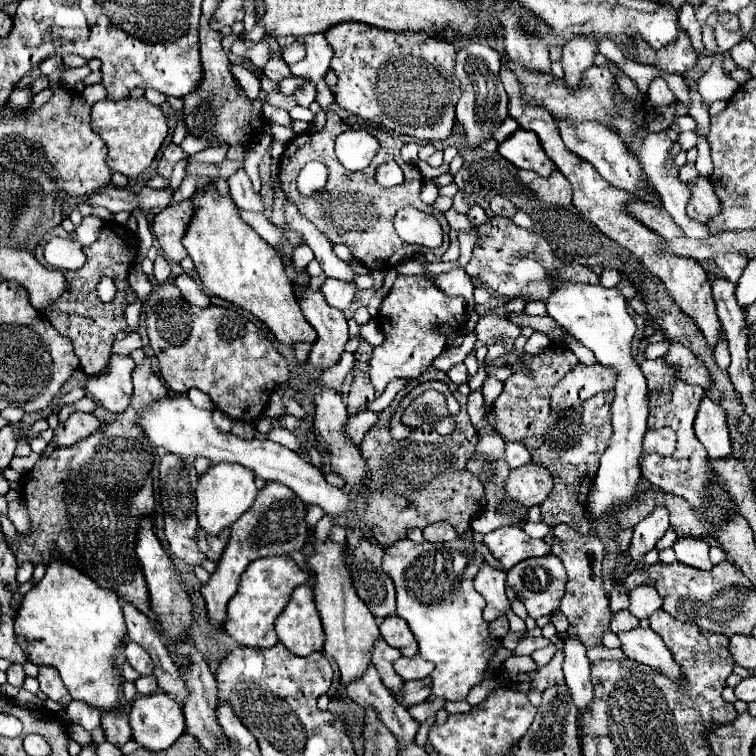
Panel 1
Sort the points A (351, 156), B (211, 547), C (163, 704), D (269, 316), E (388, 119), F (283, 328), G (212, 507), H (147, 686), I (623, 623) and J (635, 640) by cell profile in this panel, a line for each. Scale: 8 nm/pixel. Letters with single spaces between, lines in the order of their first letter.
A
B
C
D F
E
G
H
I
J

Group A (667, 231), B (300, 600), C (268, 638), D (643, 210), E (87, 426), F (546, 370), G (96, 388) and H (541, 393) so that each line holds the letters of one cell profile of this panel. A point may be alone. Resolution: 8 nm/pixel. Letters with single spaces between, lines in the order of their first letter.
A D
B
C
E
F H
G

